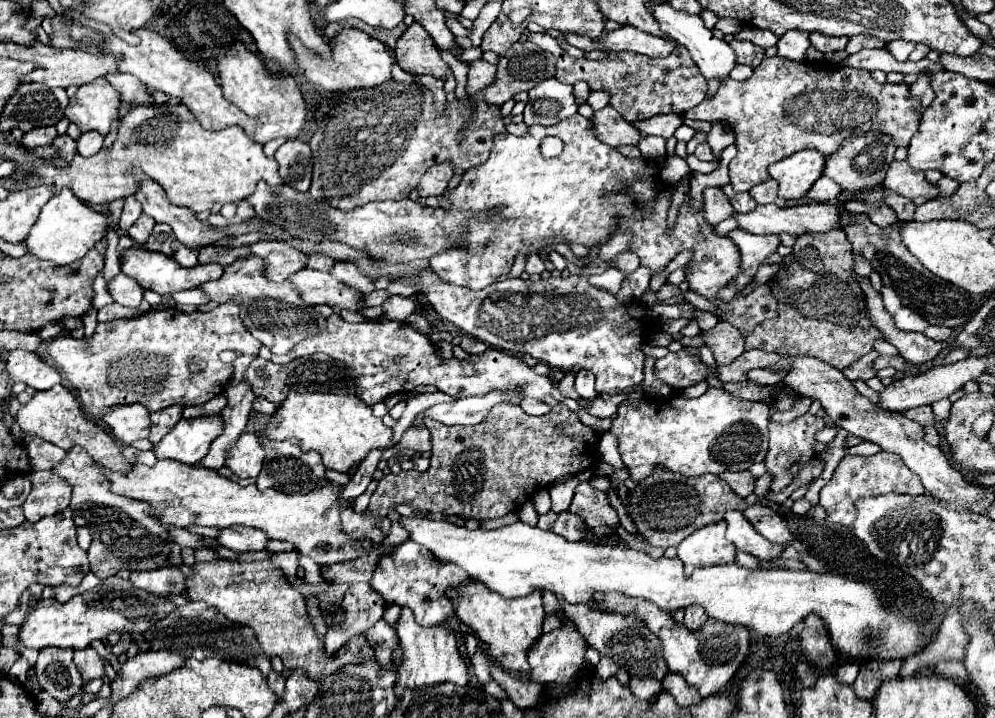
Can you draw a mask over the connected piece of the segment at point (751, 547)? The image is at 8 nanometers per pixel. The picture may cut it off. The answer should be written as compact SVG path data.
M739 510L725 512L725 522L727 522L727 540L733 542L739 550L757 556L759 560L771 560L781 554L779 546L771 544L767 538L755 532L751 522L747 522L747 518Z

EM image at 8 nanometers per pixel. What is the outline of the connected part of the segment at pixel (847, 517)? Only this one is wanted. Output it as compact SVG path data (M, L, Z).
M879 452L875 456L843 456L839 466L833 472L833 478L823 486L820 491L819 505L825 508L827 520L843 526L851 526L855 520L855 506L853 502L861 496L877 496L877 494L887 494L887 492L899 492L899 494L911 494L919 496L925 492L923 484L907 466L903 466L903 460L895 454Z

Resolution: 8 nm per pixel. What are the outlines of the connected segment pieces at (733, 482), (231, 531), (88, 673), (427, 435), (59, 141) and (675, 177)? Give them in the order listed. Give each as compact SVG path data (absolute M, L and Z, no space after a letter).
M743 470L743 472L723 472L719 474L719 478L723 478L731 490L735 494L739 494L741 498L747 498L751 492L753 492L753 484L755 484L755 478L751 476L751 472Z
M229 526L221 528L217 534L217 542L237 554L251 552L251 550L263 550L267 544L267 536L261 530L251 530L245 526Z
M87 646L83 650L75 650L75 664L83 676L83 682L89 682L91 678L103 678L103 660L95 652L95 648Z
M411 426L407 434L403 436L403 440L399 442L399 446L415 450L415 452L431 452L431 432L425 426L421 428Z
M69 134L57 136L53 146L57 148L59 158L61 158L61 160L65 160L65 162L71 162L71 160L73 160L73 156L77 154L77 150L75 150L75 140L73 140Z
M676 155L674 158L666 158L660 171L660 178L664 184L673 186L690 172L687 162Z

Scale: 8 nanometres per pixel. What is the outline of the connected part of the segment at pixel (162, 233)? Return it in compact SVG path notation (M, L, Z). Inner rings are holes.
M157 224L157 226L153 228L153 232L151 232L145 248L151 250L151 252L163 252L165 256L171 256L171 254L173 254L171 244L173 244L175 240L177 240L177 238L175 238L173 230L171 230L167 224Z

